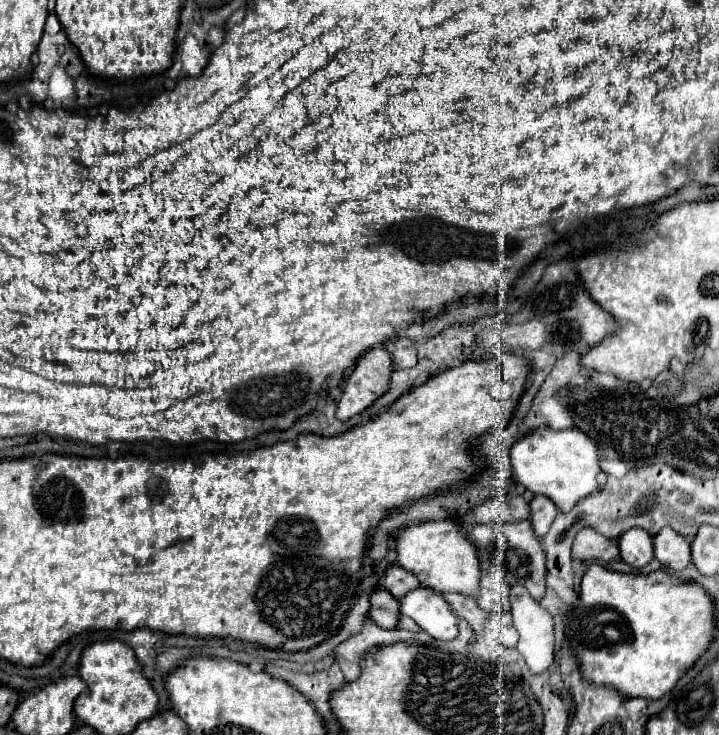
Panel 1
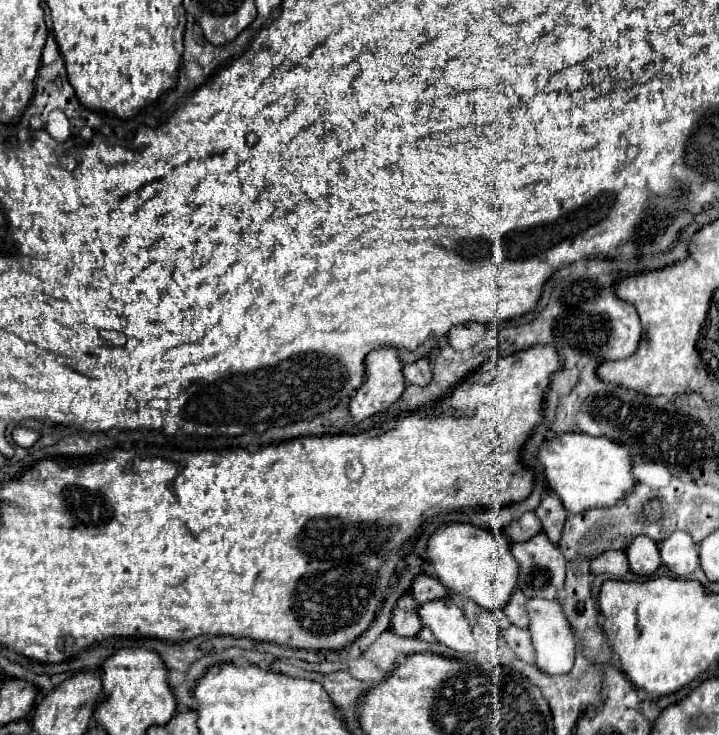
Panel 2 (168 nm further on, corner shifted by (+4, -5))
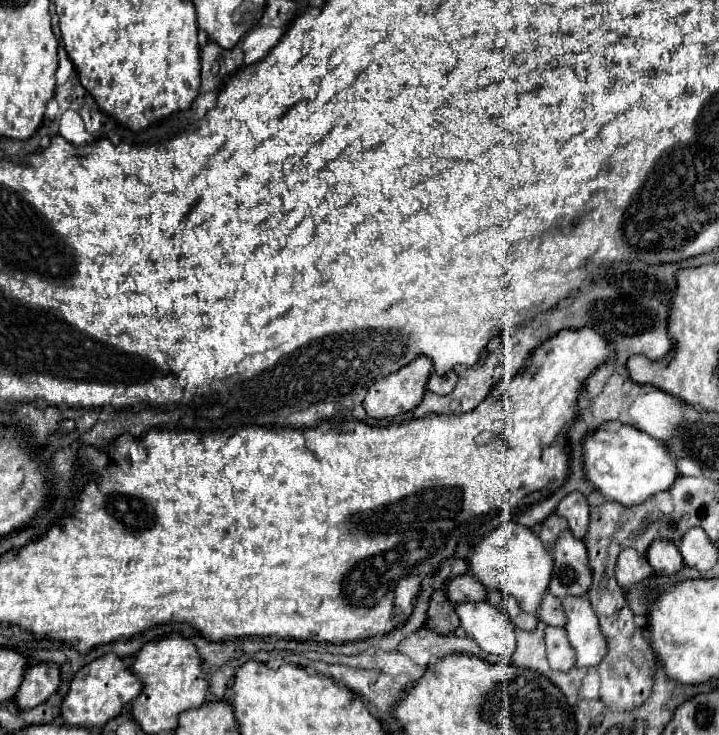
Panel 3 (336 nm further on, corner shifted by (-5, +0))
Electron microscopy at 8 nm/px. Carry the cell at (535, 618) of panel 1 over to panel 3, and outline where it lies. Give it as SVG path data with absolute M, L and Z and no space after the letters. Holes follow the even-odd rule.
M566 596L562 600L566 616L566 638L576 656L576 668L592 668L606 654L606 642L598 628L598 618L586 596Z

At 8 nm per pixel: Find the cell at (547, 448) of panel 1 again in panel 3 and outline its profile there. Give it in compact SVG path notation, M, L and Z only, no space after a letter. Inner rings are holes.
M604 422L582 440L582 464L584 476L594 490L624 506L640 504L650 496L668 490L676 478L674 458L664 444L622 422Z

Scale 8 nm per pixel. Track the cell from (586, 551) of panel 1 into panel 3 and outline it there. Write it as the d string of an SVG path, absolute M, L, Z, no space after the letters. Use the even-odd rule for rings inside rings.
M626 548L618 554L618 560L616 560L616 580L622 588L628 588L628 586L634 586L636 582L648 578L652 574L652 566L648 564L648 560L638 554L634 548Z

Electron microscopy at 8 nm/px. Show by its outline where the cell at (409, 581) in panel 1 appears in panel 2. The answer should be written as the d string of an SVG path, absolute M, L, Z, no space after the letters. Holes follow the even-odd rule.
M419 575L419 577L415 577L415 581L411 585L411 595L419 603L427 603L427 601L433 601L433 599L449 597L449 589L443 583L439 583L439 579L435 579L435 577Z

